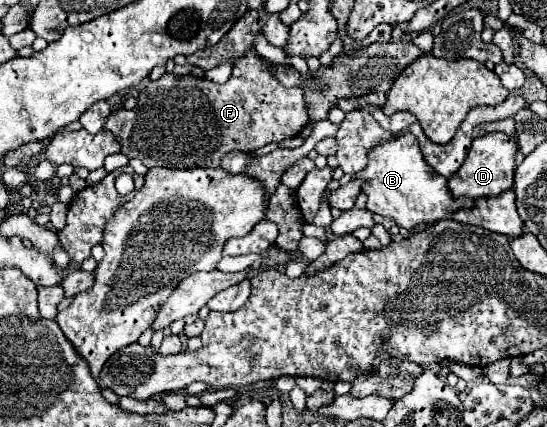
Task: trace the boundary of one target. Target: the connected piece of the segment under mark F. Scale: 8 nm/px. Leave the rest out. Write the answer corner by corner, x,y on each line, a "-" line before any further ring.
247,51
245,57
237,59
233,73
225,85
217,85
207,79
193,75
175,77
165,73
161,79
151,81
139,93
137,107
131,111
113,111
103,131
115,135
121,143
121,153
129,159
141,159
147,167
173,167
173,169
193,169
193,167
219,167
221,157
231,151
255,151
269,143
279,143
287,137
299,135
307,125
307,103
303,99
301,87
283,87
271,71
263,65
263,59
255,51

